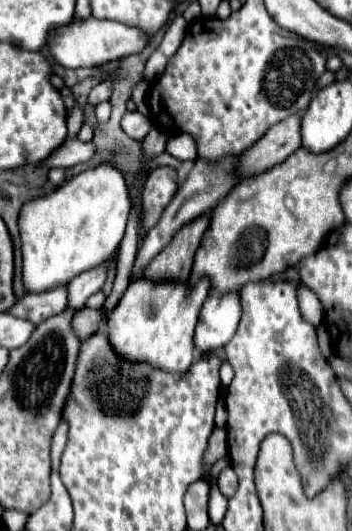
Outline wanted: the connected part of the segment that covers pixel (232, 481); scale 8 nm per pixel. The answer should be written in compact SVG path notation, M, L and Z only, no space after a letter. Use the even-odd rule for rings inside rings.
M225 468L217 478L217 486L219 486L219 490L221 490L221 494L225 498L231 498L237 492L237 476L235 476L235 472L231 468Z

